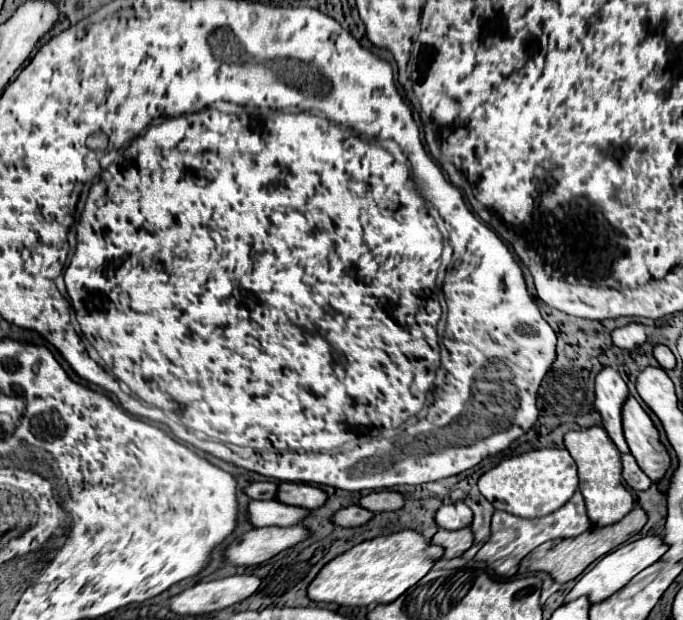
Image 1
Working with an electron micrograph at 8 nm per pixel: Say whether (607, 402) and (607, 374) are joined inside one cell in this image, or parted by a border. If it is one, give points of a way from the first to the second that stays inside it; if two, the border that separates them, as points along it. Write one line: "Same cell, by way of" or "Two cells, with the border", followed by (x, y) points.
Same cell, by way of (607, 389)

